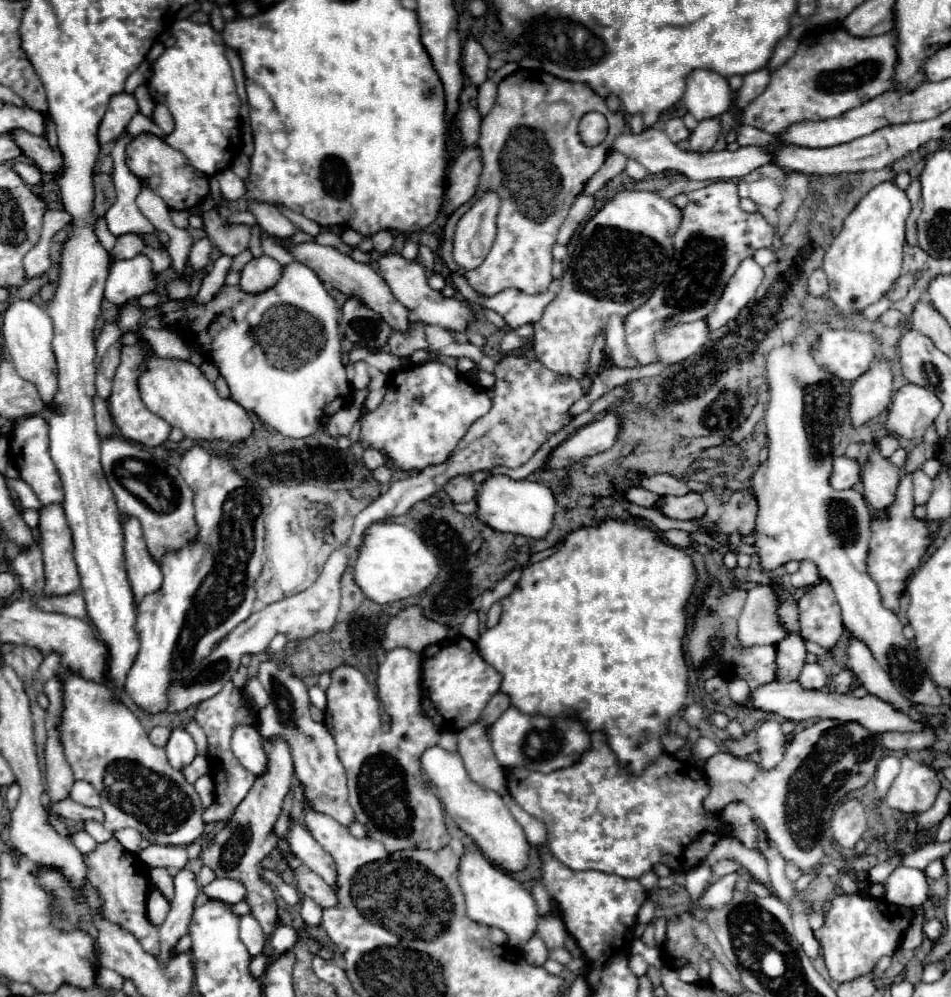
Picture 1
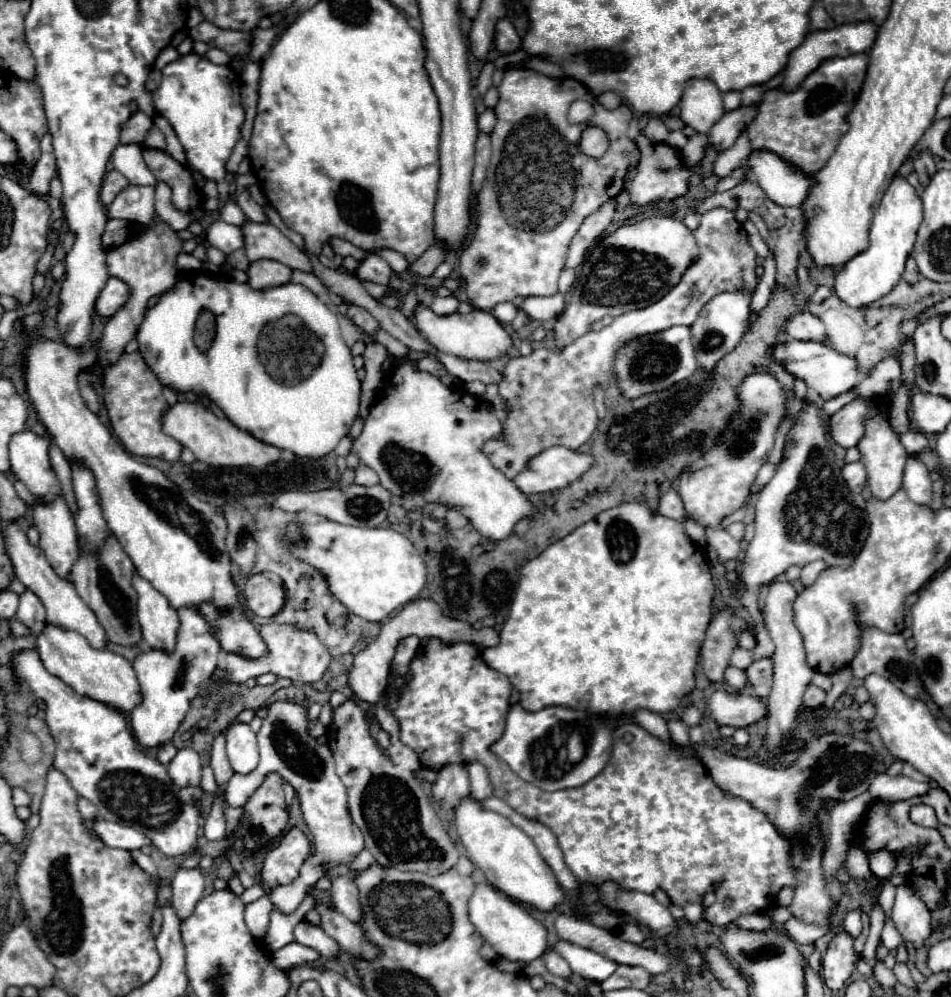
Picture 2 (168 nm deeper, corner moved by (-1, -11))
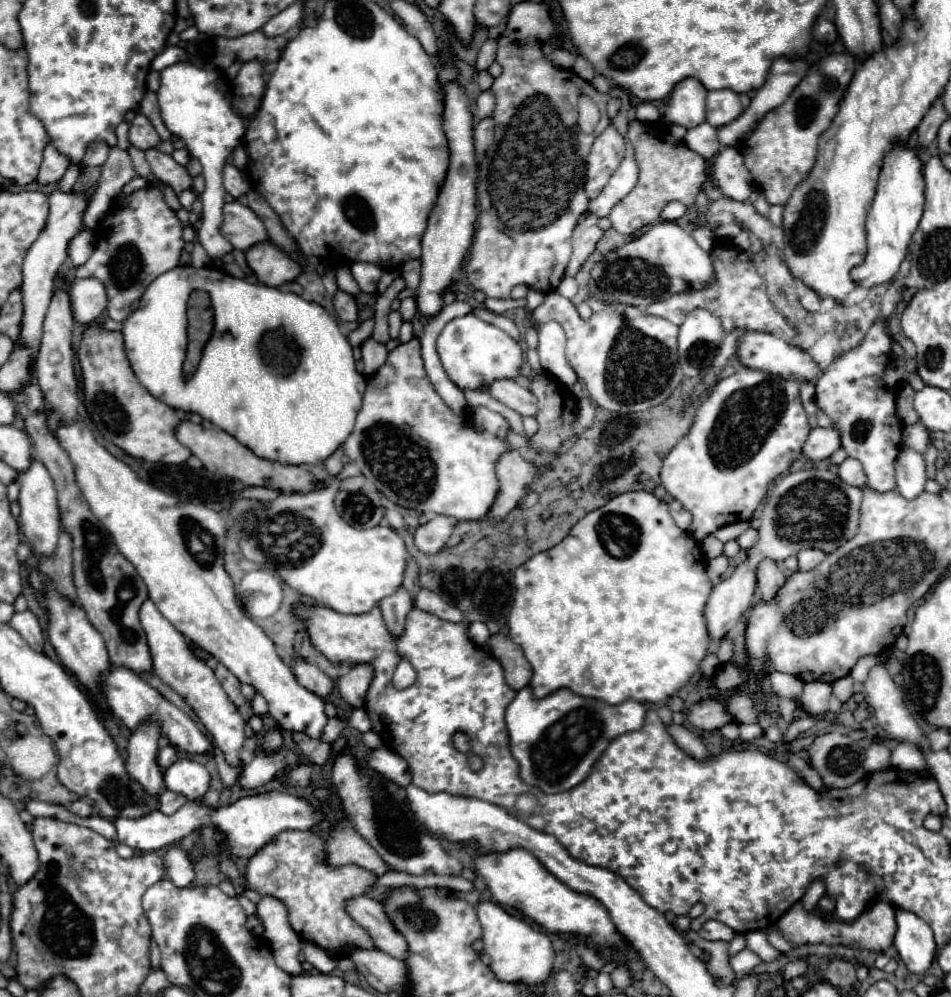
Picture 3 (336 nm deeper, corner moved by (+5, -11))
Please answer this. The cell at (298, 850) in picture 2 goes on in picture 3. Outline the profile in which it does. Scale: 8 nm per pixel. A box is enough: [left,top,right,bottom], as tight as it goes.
[246,831,376,959]

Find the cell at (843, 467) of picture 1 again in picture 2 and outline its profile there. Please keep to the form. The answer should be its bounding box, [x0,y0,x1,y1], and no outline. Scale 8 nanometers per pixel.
[842,463,866,493]

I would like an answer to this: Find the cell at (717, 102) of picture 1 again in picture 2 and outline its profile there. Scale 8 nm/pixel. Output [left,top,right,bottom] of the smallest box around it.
[680,79,724,133]

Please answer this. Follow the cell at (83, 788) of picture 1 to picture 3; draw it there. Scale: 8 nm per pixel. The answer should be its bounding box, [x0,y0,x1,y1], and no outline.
[70,799,92,817]

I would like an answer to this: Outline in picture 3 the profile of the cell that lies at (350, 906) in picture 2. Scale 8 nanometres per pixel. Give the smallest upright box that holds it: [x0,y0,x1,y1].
[346,895,408,961]

